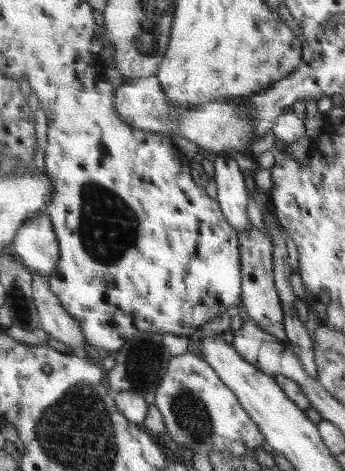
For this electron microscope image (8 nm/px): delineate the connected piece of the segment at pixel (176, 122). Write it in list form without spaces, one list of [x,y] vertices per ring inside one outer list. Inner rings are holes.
[[[155,76],[125,81],[114,94],[114,106],[127,125],[137,129],[171,135],[179,133],[193,141],[199,147],[219,155],[230,151],[245,152],[247,145],[252,141],[252,123],[250,113],[244,106],[241,97],[229,97],[221,101],[198,105],[198,108],[179,110],[162,91],[159,81]]]

